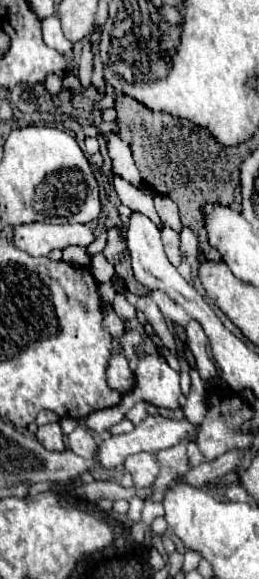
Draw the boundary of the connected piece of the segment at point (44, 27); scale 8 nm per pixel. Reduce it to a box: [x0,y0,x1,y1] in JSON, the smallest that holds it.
[41,16,73,52]

